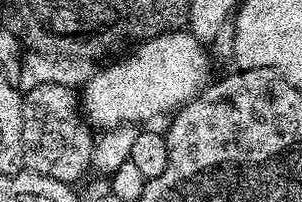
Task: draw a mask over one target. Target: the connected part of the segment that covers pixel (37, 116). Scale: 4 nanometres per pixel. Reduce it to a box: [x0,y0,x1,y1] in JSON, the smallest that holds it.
[21,84,95,185]

